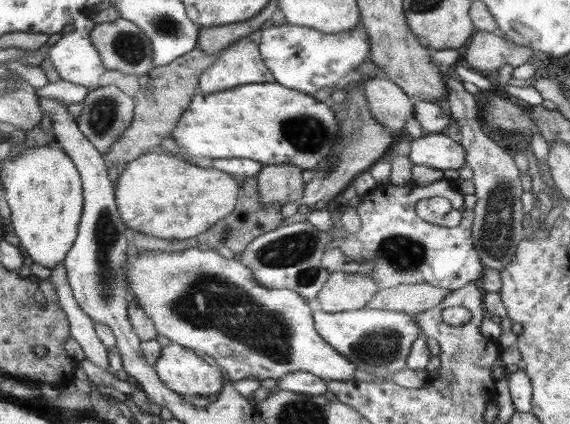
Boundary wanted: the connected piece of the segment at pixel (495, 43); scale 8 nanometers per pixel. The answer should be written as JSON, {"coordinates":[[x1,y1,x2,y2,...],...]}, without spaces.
{"coordinates":[[477,30,472,33,466,46,466,62,480,73,498,71,509,64,514,69,529,62,533,51,520,46,504,36,490,31]]}

